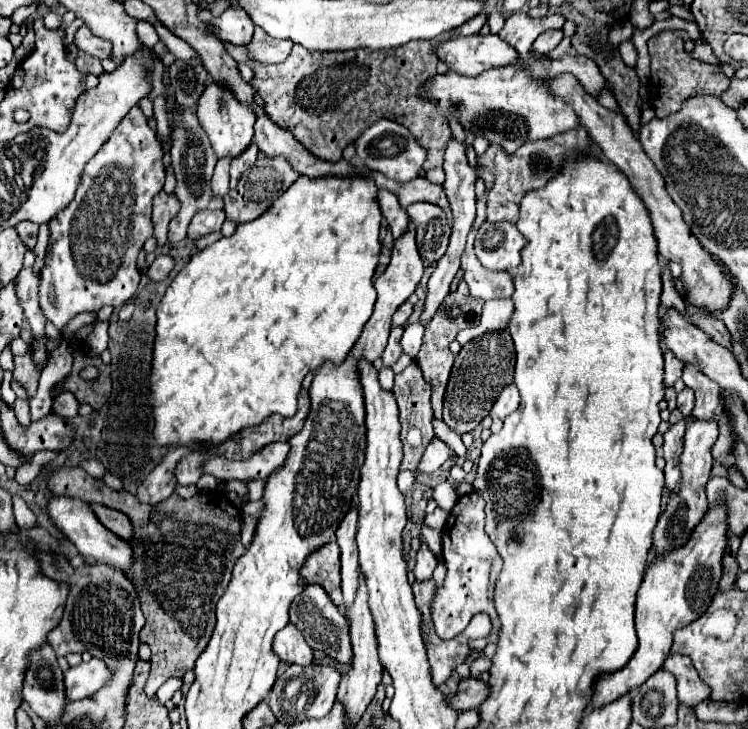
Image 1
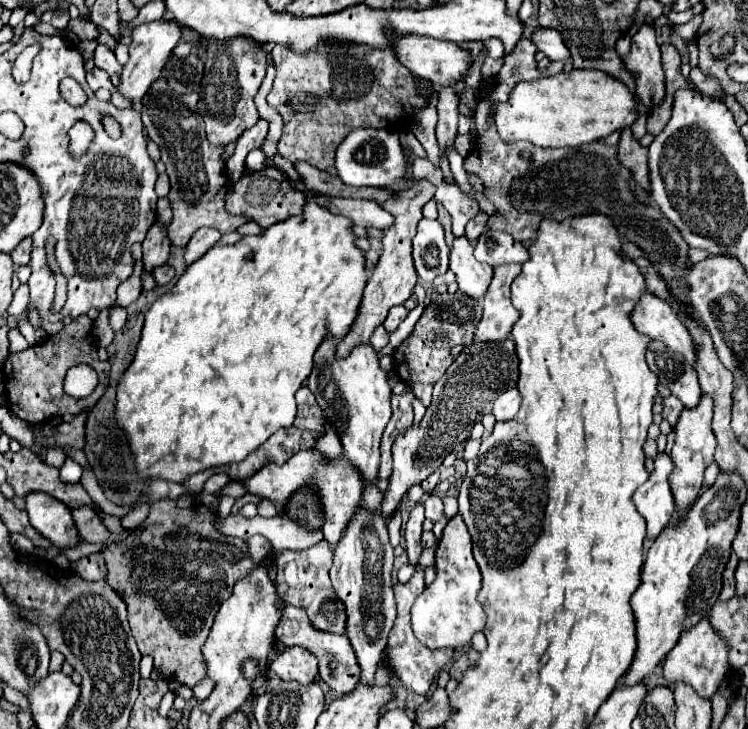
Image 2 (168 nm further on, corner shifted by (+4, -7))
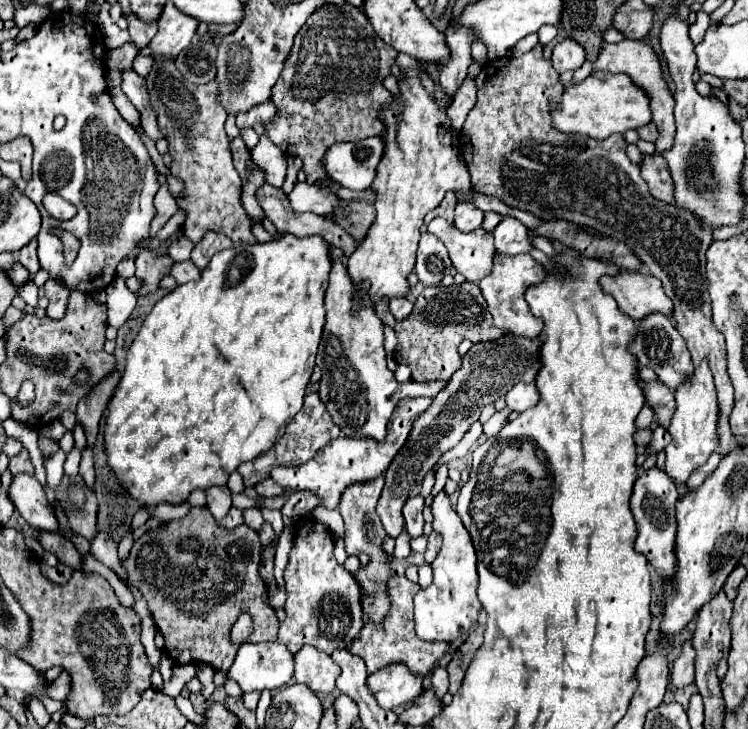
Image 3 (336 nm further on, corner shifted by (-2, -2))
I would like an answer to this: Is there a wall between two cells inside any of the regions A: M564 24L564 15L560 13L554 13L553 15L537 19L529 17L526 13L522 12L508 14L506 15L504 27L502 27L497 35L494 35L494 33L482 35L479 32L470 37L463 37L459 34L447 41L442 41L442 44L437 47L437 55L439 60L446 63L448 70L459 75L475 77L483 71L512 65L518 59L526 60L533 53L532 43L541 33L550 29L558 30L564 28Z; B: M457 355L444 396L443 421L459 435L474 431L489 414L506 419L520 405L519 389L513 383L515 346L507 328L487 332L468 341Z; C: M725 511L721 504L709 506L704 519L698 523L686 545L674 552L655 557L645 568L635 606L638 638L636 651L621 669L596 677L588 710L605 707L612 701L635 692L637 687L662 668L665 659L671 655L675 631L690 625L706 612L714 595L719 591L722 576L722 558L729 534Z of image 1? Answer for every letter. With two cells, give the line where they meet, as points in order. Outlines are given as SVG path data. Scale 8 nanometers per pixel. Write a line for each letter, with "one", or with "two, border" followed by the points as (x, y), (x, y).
A: two, border (497, 35), (509, 42), (522, 58)
B: two, border (512, 382), (498, 394), (493, 402), (490, 414)
C: one

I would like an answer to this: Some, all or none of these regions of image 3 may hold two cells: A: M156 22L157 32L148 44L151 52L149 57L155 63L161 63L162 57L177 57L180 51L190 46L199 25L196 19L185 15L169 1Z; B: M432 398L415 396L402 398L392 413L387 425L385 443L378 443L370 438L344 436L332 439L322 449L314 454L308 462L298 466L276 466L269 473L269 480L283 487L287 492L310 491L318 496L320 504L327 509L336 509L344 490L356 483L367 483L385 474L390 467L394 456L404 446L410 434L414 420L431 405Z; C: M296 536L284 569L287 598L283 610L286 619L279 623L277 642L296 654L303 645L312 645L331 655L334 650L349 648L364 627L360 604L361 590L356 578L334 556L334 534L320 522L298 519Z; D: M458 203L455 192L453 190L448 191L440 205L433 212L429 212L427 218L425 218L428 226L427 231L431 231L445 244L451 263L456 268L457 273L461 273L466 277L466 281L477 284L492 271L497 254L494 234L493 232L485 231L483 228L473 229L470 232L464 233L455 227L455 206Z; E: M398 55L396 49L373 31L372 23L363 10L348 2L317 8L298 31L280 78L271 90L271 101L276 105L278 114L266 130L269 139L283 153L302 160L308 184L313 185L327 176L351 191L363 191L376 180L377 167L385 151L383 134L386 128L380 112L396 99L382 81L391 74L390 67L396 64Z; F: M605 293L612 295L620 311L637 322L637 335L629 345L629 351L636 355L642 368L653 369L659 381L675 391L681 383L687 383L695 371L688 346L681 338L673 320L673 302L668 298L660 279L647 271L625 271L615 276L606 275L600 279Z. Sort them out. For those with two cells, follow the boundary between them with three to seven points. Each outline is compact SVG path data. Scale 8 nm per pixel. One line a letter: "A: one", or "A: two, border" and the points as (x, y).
A: one
B: one
C: one
D: two, border (426, 223), (438, 215), (453, 226)
E: two, border (382, 136), (375, 134), (360, 140), (336, 142), (323, 156), (324, 172), (327, 175)
F: two, border (636, 321), (647, 314), (656, 312), (664, 314), (671, 321)

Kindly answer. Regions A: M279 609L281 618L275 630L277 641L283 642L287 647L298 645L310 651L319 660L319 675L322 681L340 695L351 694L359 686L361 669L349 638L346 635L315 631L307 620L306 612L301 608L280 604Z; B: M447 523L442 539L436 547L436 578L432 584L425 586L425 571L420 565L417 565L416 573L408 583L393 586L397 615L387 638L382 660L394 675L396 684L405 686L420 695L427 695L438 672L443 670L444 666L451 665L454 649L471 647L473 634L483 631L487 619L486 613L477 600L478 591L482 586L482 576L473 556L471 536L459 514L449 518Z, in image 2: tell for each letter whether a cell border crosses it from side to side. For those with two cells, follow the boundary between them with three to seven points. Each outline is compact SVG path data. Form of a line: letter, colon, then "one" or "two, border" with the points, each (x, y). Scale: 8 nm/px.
A: one
B: two, border (425, 586), (410, 607), (412, 633), (420, 642), (428, 647), (451, 647), (453, 649)

